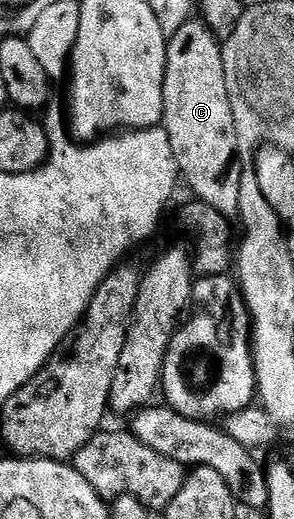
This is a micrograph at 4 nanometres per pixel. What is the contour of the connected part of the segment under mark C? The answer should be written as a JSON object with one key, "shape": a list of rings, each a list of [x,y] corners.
{"shape":[[[199,19],[188,20],[168,38],[162,128],[170,135],[176,168],[183,184],[192,188],[191,196],[232,219],[238,214],[238,187],[242,187],[242,146],[226,95],[223,54],[221,42]]]}

